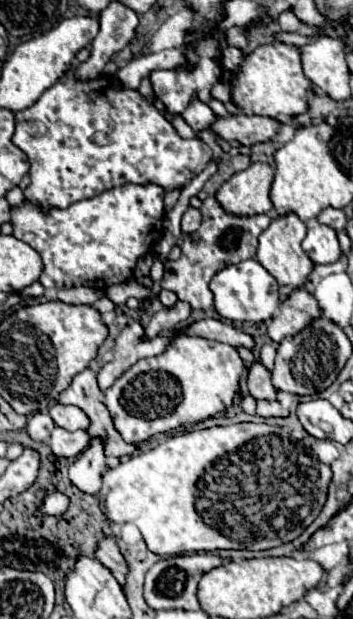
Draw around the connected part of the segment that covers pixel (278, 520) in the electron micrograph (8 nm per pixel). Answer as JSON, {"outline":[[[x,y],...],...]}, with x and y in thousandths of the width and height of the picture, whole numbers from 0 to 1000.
{"outline":[[[674,683],[640,690],[555,693],[521,703],[482,706],[431,729],[368,738],[334,754],[306,758],[295,764],[295,780],[283,790],[283,816],[312,842],[380,845],[397,855],[419,887],[453,900],[629,887],[737,890],[822,877],[850,868],[850,861],[873,848],[884,848],[884,842],[901,835],[924,813],[935,774],[941,758],[907,748],[873,722],[833,716],[822,703],[805,700],[799,709],[788,703],[788,690],[765,690],[754,683]]]}

